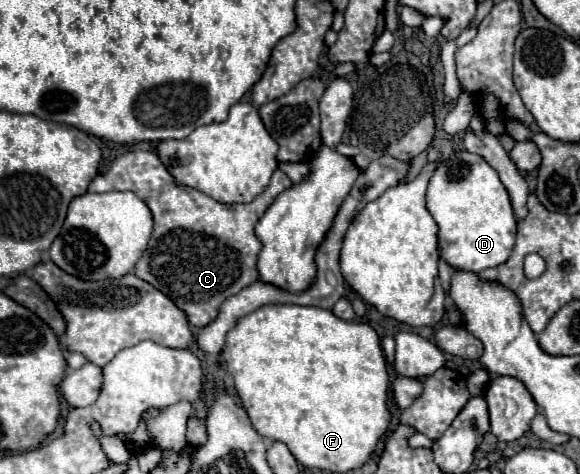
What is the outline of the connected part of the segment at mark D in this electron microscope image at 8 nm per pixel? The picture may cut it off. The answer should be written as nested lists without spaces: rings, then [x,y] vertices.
[[[466,150],[444,160],[432,174],[426,190],[426,208],[438,224],[440,256],[452,270],[480,272],[500,266],[516,242],[516,216],[496,170],[478,154]]]

